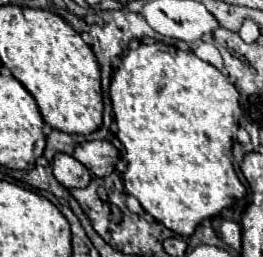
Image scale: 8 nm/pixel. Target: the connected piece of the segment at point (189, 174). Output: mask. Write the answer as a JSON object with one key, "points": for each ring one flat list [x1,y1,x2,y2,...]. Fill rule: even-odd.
{"points":[[143,41,123,57,121,67,111,79,109,95,115,111,117,139,123,145,121,155,127,163,123,173,125,191,137,197,155,221,177,235,189,237,203,219,219,215,245,195,245,187,231,163,233,127,243,110,239,107,237,89,219,69,201,61,193,51,181,51,159,41]]}

